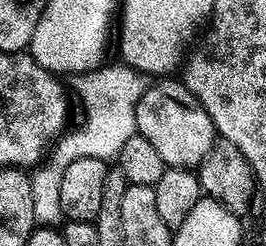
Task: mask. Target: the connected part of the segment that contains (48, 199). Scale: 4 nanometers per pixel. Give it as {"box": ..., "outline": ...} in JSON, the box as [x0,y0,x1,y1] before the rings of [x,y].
{"box":[28,65,148,225],"outline":[[[103,65],[96,71],[73,76],[74,91],[78,94],[83,109],[86,110],[86,120],[83,121],[82,127],[76,128],[75,131],[67,130],[53,144],[45,162],[33,168],[34,176],[32,174],[29,176],[28,186],[32,193],[32,209],[34,218],[39,224],[58,225],[63,222],[64,216],[60,209],[60,177],[64,177],[64,169],[68,169],[72,161],[80,161],[80,157],[113,160],[124,145],[124,141],[128,141],[128,137],[135,135],[138,130],[136,105],[146,92],[148,83],[133,67],[117,66]]]}

